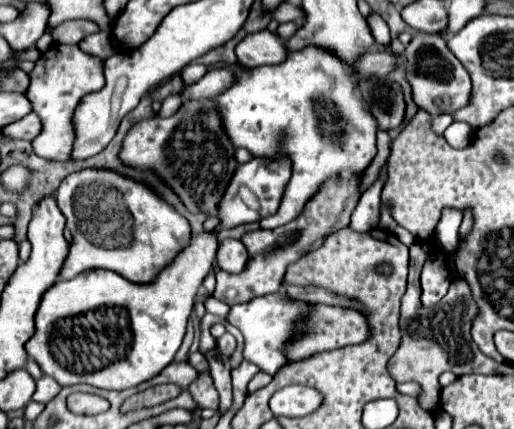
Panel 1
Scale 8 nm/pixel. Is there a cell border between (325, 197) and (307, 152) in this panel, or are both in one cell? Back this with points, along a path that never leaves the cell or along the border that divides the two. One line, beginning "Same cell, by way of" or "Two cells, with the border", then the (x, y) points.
Two cells, with the border (293, 220), (302, 213), (307, 201), (311, 199), (313, 193), (316, 193), (328, 178), (359, 174)

